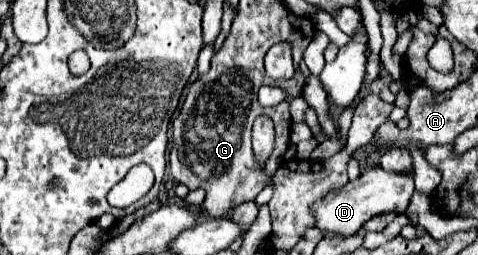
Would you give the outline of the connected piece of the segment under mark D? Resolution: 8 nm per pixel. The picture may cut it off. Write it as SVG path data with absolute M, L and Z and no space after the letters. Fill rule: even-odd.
M382 167L366 169L364 173L360 173L358 179L348 181L344 187L330 191L324 199L312 203L310 211L316 219L314 227L320 229L322 233L338 233L342 237L352 237L374 215L388 213L388 211L402 213L408 207L412 191L414 191L412 175L392 175L386 173Z

